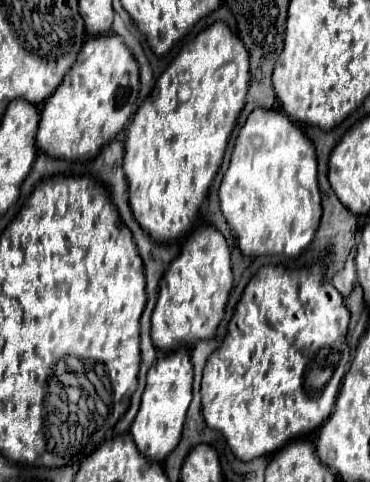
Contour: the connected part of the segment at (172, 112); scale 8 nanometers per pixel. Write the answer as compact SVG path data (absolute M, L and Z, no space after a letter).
M215 22L201 30L195 40L181 50L173 64L157 78L147 100L133 114L125 134L123 170L129 182L129 202L135 220L143 226L143 230L147 230L147 234L151 234L151 238L155 238L155 242L179 238L191 228L195 214L221 166L223 152L237 116L245 106L247 82L247 48L225 22Z

